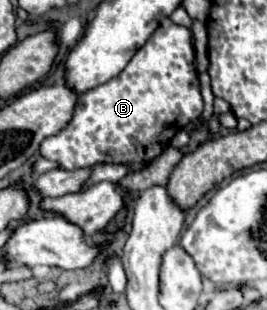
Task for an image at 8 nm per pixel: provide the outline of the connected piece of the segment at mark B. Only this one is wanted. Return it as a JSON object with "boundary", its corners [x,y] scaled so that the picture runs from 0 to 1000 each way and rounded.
{"boundary":[[[607,71],[434,252],[292,310],[262,394],[217,432],[157,452],[150,497],[217,523],[225,548],[352,542],[360,529],[457,529],[487,542],[487,555],[524,555],[614,490],[674,413],[697,413],[757,368],[764,329],[719,194],[727,168],[712,142],[712,97],[652,71]]]}

